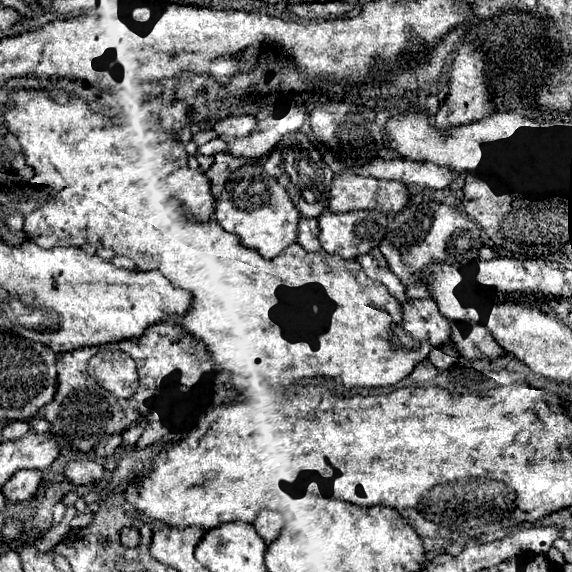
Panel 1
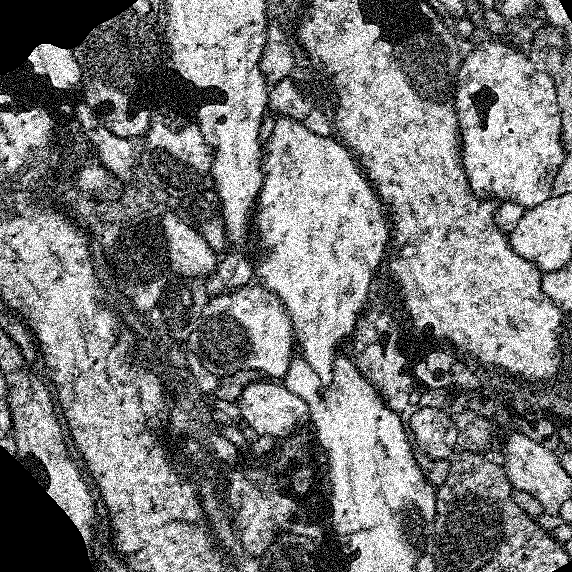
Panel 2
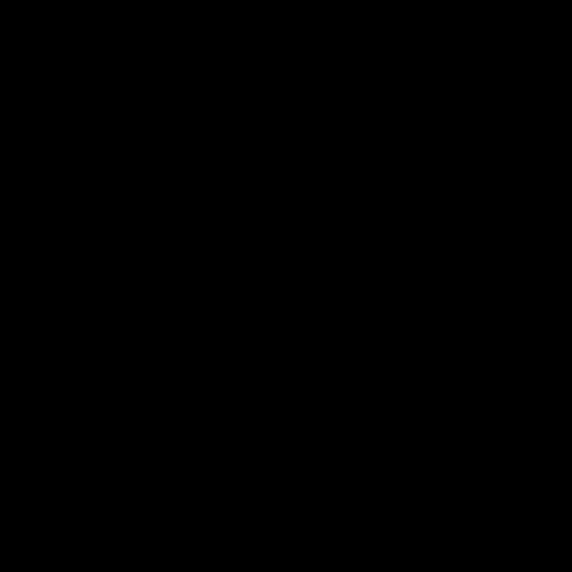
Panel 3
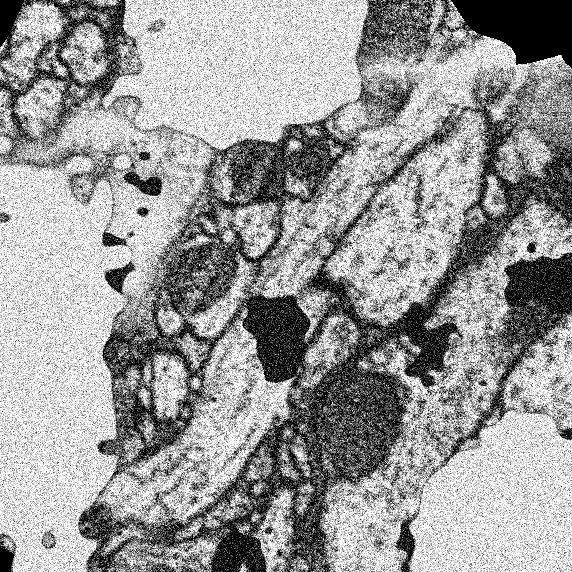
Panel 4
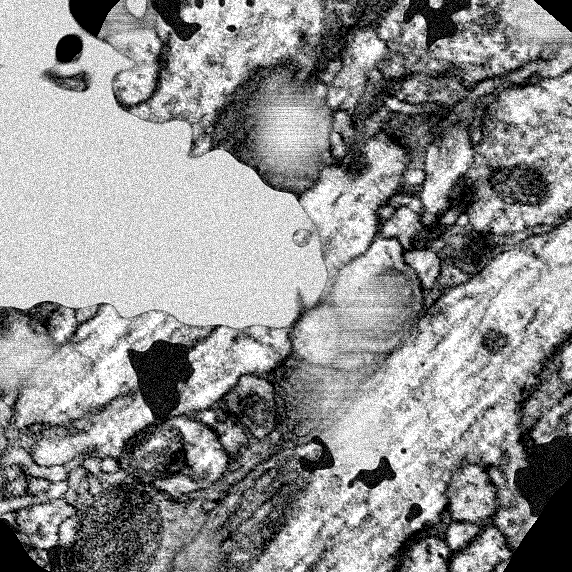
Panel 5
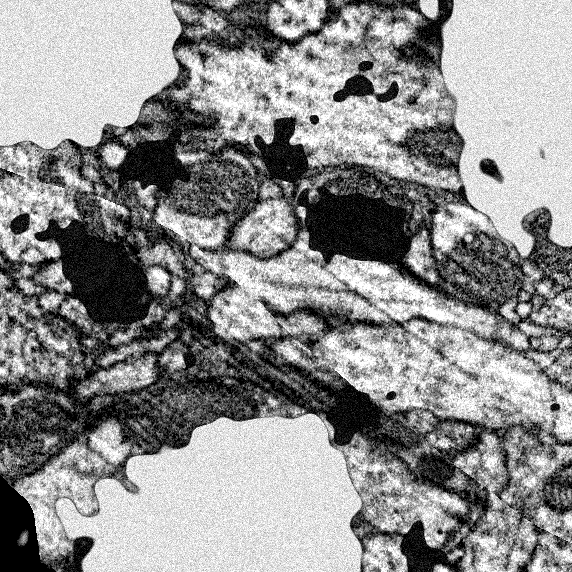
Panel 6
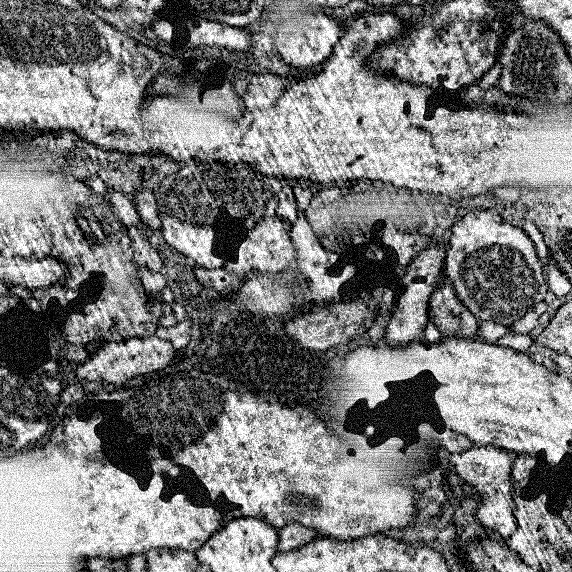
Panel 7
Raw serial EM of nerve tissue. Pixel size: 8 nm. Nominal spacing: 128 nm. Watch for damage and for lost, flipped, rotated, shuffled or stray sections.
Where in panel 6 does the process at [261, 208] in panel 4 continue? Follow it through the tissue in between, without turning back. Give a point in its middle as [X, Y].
[270, 227]

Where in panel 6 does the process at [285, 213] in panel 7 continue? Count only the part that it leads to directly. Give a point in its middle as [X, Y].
[269, 189]

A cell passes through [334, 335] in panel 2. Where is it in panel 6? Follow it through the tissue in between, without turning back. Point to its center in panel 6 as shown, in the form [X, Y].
[425, 365]

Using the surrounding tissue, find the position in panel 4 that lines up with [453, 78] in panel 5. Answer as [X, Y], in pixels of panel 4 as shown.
[176, 523]

